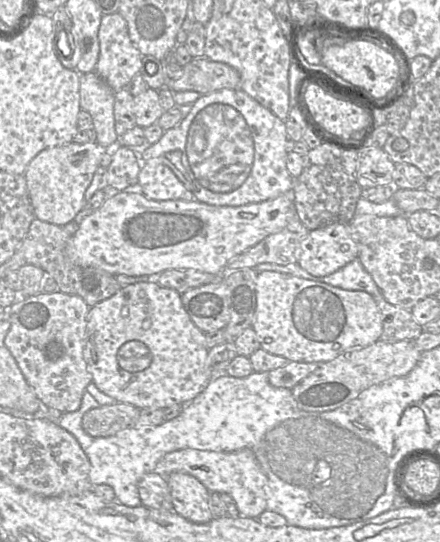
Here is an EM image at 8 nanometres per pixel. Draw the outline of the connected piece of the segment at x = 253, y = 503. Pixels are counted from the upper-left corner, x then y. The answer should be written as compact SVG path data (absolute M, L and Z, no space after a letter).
M199 449L173 451L159 461L155 472L166 476L173 472L187 473L197 478L210 492L230 495L242 517L258 518L264 511L267 511L267 476L250 449L233 452Z

